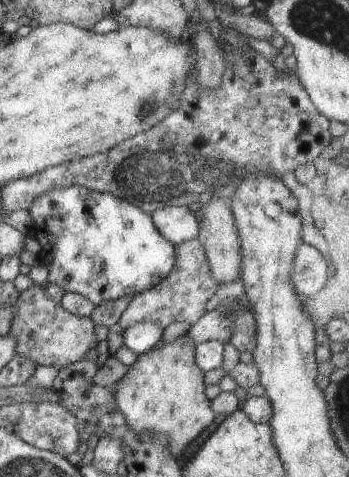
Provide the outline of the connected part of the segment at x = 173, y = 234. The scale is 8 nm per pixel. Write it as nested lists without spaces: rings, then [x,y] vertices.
[[[189,205],[166,206],[156,209],[151,213],[151,218],[162,234],[170,242],[180,244],[192,239],[196,239],[200,230],[200,218],[196,218],[197,213],[189,211]]]

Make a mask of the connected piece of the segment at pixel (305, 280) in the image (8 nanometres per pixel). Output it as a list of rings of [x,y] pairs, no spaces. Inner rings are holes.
[[[302,243],[296,249],[292,284],[304,300],[316,296],[328,280],[328,267],[322,254],[314,246]]]

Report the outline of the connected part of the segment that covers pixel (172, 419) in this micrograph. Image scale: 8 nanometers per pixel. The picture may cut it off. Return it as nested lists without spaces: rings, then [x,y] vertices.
[[[180,336],[175,341],[168,343],[161,339],[148,352],[138,355],[136,362],[128,368],[128,372],[111,385],[117,407],[124,414],[132,432],[140,432],[140,434],[152,432],[152,434],[166,436],[166,448],[172,452],[174,457],[180,456],[184,448],[212,424],[215,416],[211,400],[204,392],[207,386],[204,382],[205,372],[196,362],[195,350],[196,342],[188,340],[186,336]]]

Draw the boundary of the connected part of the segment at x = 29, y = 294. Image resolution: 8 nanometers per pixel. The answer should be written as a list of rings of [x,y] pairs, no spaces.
[[[34,284],[19,293],[16,305],[16,314],[12,316],[12,324],[10,324],[10,336],[16,338],[16,354],[18,356],[28,356],[28,360],[32,360],[36,366],[52,366],[56,370],[66,368],[68,364],[82,361],[90,349],[98,346],[98,338],[96,338],[95,324],[90,317],[80,317],[68,312],[62,307],[61,303],[56,303],[47,295],[45,287]]]

